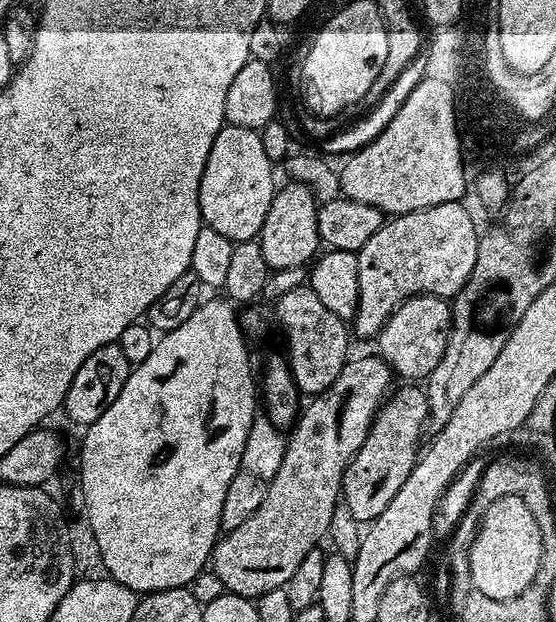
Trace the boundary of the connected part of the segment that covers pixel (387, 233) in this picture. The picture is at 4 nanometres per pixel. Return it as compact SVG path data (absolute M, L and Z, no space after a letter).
M459 201L441 203L412 213L400 213L384 220L382 227L369 235L369 243L365 243L365 247L358 251L357 284L360 285L361 291L353 322L354 336L356 333L359 337L378 338L389 315L393 315L395 308L411 297L428 293L434 297L454 299L461 287L465 287L469 275L473 275L473 263L477 263L480 236L481 229L475 226L470 211Z

